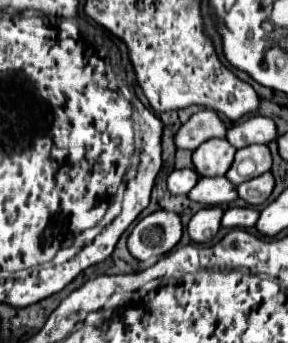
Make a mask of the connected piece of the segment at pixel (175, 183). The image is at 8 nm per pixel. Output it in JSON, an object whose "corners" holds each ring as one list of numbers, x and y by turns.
{"corners":[[177,169,169,175,167,187,173,195,187,195,199,181,199,175,193,169]]}

